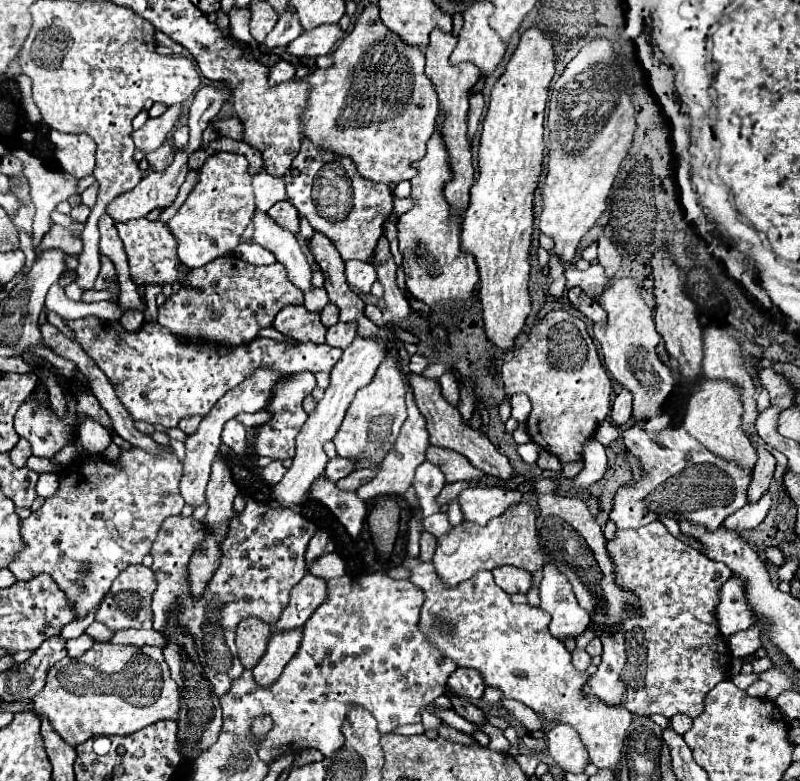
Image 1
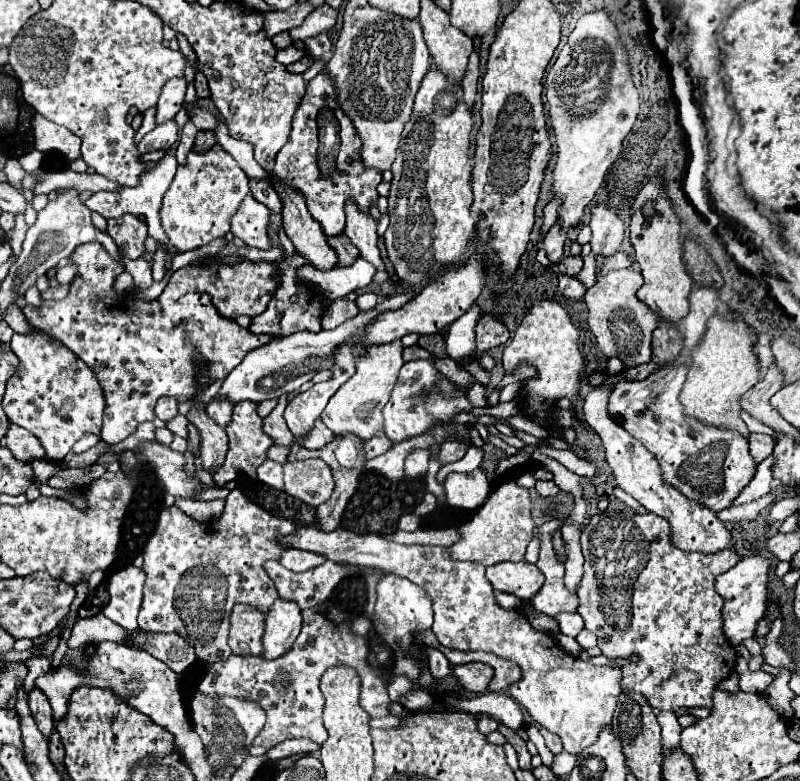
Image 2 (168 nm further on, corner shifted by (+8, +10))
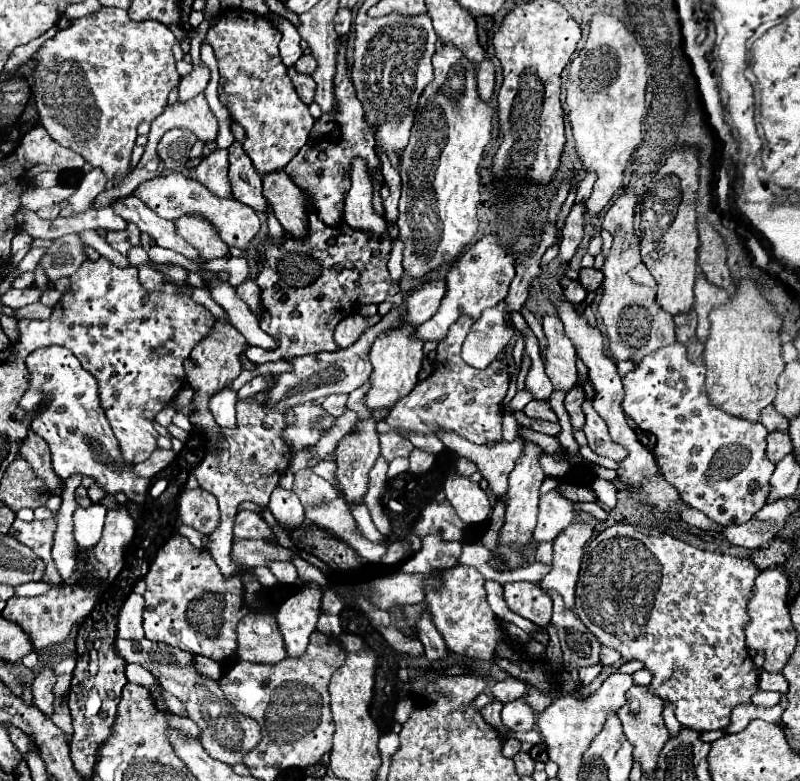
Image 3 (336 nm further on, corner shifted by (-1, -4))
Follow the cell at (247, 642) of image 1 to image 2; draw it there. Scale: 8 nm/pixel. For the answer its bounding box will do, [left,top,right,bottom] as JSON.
[230,605,264,655]

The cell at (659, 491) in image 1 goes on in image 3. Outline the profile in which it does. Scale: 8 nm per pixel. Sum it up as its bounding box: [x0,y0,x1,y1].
[623,343,775,525]

